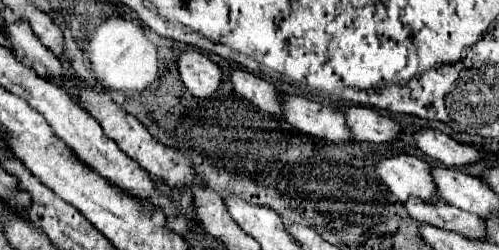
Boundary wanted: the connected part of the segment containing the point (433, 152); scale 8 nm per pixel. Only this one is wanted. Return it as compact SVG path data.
M419 128L419 130L415 130L413 140L415 140L415 144L427 156L441 160L449 168L471 164L471 162L477 162L481 158L481 152L479 150L475 150L473 146L467 146L467 144L457 142L451 136L439 132L439 130Z

